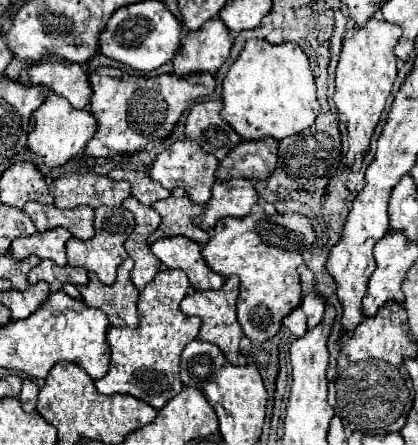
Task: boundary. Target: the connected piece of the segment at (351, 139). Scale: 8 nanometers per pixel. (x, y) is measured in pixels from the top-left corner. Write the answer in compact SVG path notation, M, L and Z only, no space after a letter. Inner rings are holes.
M368 19L364 27L356 27L354 35L344 37L342 53L336 67L336 91L334 103L340 115L346 117L348 127L348 165L354 163L354 157L360 151L366 151L370 145L370 137L380 121L380 115L386 107L386 99L392 91L392 83L396 79L396 63L394 45L402 35L402 27L396 23L388 23L384 19Z

